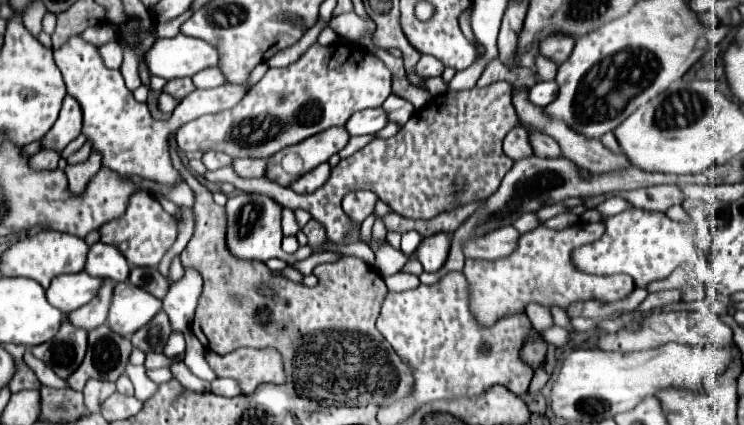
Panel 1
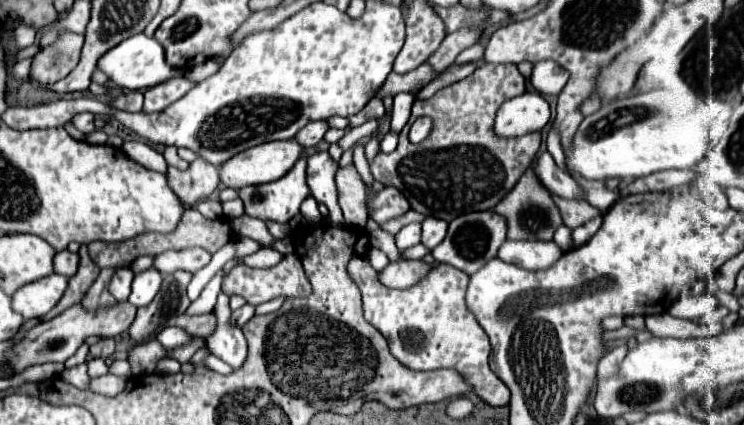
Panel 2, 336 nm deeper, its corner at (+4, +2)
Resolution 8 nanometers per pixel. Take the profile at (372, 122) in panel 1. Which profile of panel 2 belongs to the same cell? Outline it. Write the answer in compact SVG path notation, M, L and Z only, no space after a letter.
M312 121L310 125L302 127L296 135L294 135L294 141L302 147L314 147L322 137L324 133L328 131L328 125L324 121Z

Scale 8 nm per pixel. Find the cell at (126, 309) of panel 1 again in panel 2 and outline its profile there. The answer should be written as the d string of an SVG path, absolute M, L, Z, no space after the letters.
M150 267L146 271L140 271L140 273L134 275L132 293L130 293L128 301L136 307L144 307L154 299L160 285L162 285L162 275L154 267Z

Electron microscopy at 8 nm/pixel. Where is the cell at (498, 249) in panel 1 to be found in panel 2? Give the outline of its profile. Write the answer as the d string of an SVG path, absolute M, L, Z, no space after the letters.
M504 241L498 257L528 271L540 271L552 267L562 257L562 249L554 241Z

